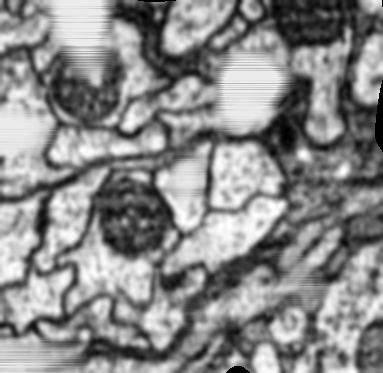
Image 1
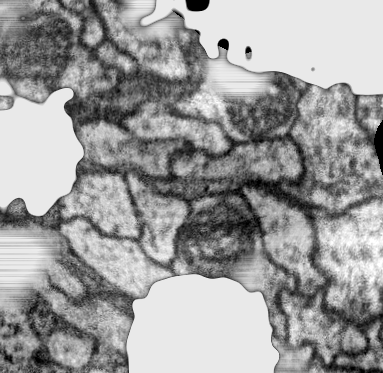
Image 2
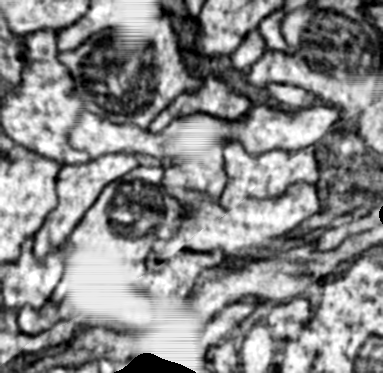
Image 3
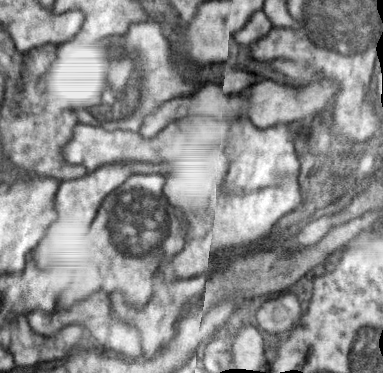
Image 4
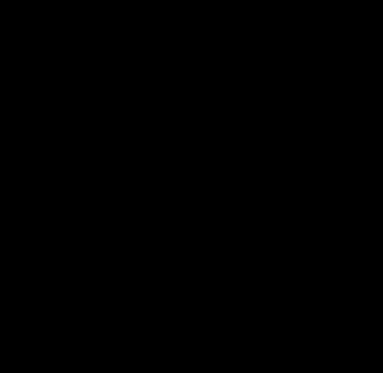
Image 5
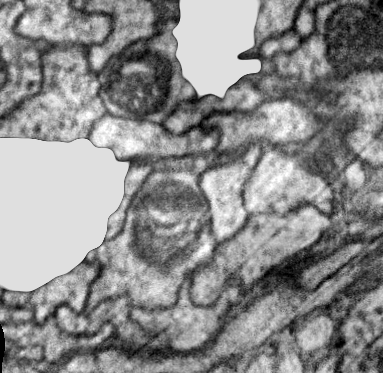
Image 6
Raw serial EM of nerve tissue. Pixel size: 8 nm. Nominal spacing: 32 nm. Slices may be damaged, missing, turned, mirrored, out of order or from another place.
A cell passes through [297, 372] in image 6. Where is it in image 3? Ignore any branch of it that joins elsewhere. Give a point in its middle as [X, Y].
[256, 358]

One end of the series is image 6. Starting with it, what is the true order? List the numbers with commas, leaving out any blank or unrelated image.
6, 2, 1, 4, 3

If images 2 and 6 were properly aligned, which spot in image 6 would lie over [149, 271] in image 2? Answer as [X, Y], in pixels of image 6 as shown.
[241, 245]

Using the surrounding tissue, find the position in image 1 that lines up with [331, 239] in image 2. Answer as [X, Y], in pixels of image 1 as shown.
[18, 225]

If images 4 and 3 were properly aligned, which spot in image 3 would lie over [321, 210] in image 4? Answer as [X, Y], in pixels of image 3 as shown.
[338, 219]

